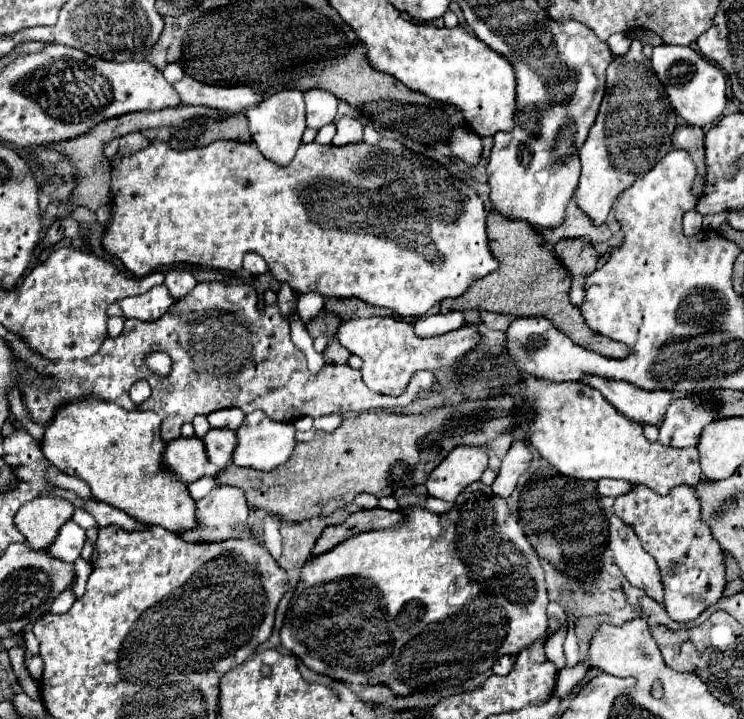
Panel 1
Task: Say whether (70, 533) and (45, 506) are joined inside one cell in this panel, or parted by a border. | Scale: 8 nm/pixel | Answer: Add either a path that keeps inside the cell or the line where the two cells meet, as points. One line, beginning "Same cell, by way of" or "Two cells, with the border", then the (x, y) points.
Two cells, with the border (47, 550), (47, 548), (51, 547), (52, 543), (54, 543), (54, 541), (56, 540), (56, 537), (58, 536), (60, 529), (68, 521), (72, 520)

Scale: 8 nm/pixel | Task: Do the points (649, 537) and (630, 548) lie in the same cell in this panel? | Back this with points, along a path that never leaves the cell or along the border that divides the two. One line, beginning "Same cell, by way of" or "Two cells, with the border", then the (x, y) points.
Two cells, with the border (612, 513), (617, 515), (619, 519), (622, 519), (625, 525), (632, 528), (642, 547), (656, 559), (664, 586), (663, 606)

